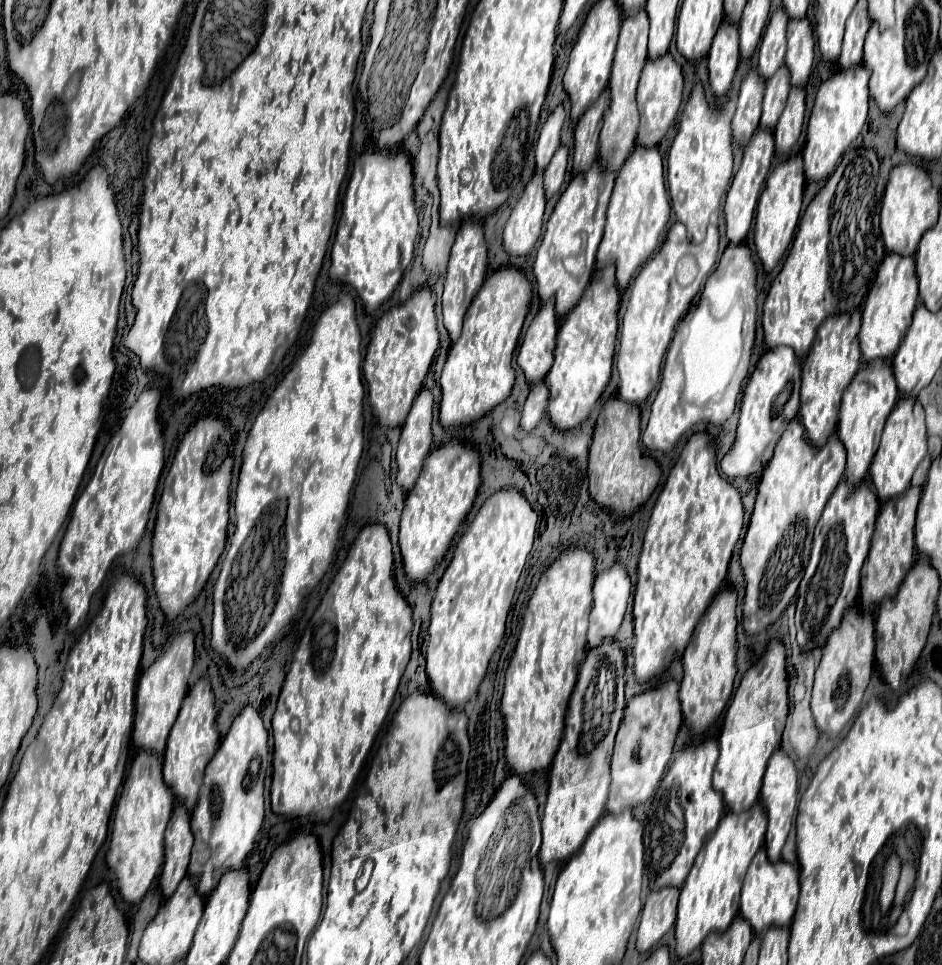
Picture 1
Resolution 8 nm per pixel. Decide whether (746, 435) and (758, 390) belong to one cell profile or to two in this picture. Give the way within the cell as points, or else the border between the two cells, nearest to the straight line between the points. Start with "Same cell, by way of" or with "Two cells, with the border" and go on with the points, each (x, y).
Same cell, by way of (747, 411)

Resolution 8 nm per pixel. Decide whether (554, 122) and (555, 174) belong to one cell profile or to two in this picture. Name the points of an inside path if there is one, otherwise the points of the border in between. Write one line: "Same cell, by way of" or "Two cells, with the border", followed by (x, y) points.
Two cells, with the border (544, 171), (547, 169), (547, 166), (549, 165), (551, 158), (555, 155), (555, 152), (559, 149), (560, 143), (562, 141)

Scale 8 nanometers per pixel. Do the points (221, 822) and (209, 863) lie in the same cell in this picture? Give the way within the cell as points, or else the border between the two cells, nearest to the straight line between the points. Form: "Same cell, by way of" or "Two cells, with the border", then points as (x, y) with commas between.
Same cell, by way of (213, 851)

